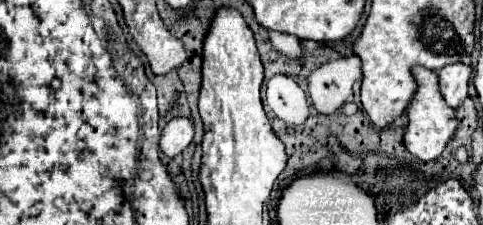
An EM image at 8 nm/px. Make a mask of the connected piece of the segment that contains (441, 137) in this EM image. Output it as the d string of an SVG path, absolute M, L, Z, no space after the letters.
M420 66L414 68L412 72L414 72L416 80L418 80L418 92L416 92L414 100L410 102L410 106L406 110L408 130L406 130L406 136L404 136L404 144L406 144L410 154L414 154L416 158L428 162L428 160L436 160L444 152L446 144L456 134L458 120L456 120L456 112L446 104L446 100L442 100L436 72L420 68Z

